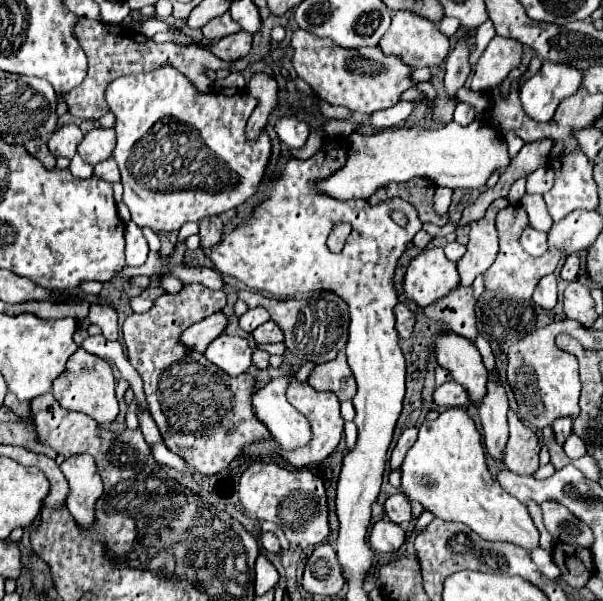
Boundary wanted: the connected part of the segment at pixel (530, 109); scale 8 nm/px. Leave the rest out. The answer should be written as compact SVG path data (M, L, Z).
M543 62L541 70L520 87L525 114L537 122L549 122L561 100L573 96L583 84L583 72L573 66Z

